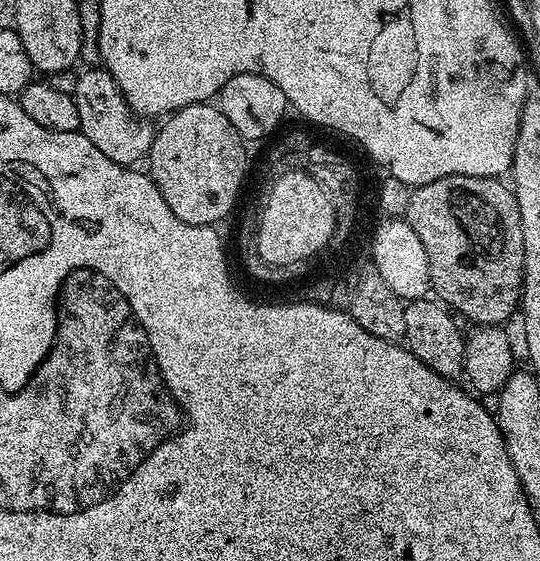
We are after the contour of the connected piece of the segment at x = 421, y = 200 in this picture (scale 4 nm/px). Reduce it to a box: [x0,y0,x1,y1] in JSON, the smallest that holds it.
[405,174,523,326]

